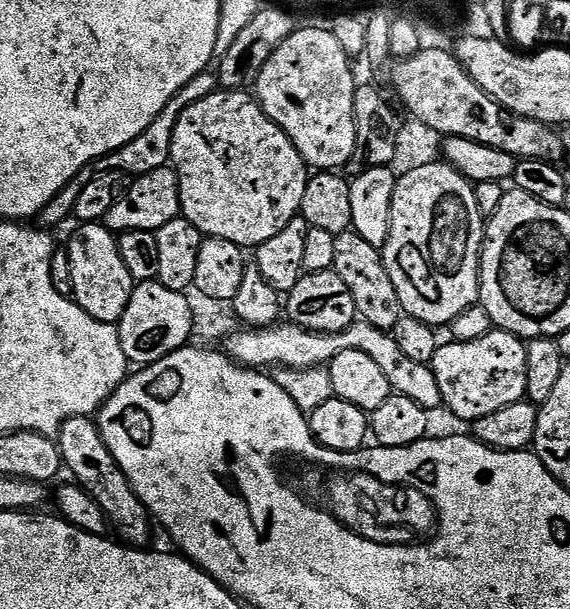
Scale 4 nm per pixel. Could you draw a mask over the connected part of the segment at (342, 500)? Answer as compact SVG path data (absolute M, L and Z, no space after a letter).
M280 452L276 456L276 480L304 504L304 508L312 508L312 512L320 512L320 516L328 516L336 528L344 528L348 536L356 536L356 540L364 540L364 544L376 544L376 548L432 548L436 540L440 540L440 532L444 532L444 516L440 516L440 504L420 488L420 484L412 484L412 480L384 480L384 476L376 476L376 472L368 472L368 468L344 468L344 464L324 464L324 460L312 460L308 452Z

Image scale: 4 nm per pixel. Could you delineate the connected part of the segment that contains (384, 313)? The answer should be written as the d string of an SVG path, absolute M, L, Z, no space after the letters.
M344 232L334 242L334 270L338 278L346 282L350 294L354 294L356 315L363 323L383 332L391 332L394 326L398 326L404 315L404 307L402 302L398 302L398 290L394 290L394 282L390 282L381 249L370 246L370 242L366 242L366 238L357 232Z

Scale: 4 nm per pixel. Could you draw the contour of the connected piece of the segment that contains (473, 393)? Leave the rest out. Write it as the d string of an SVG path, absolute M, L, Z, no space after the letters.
M493 330L474 342L447 343L441 343L437 347L431 365L434 370L434 378L438 378L438 390L442 390L443 407L449 408L458 419L475 422L478 418L486 418L486 414L494 414L494 410L502 410L527 397L526 350L528 345L519 336Z

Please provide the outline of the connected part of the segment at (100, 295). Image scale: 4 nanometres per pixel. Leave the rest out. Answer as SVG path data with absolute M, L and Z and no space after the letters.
M103 223L80 224L77 232L66 241L70 258L70 274L74 278L72 296L86 314L98 318L98 322L119 325L122 314L132 297L134 281L122 254L118 250L117 237Z

